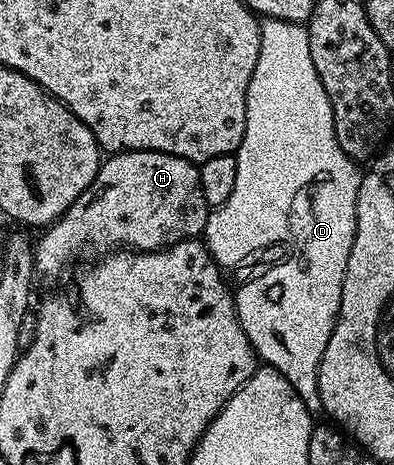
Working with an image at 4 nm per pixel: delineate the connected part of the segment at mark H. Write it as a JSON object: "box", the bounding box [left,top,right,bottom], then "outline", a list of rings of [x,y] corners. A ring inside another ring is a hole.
{"box":[34,149,209,278],"outline":[[[128,149],[116,153],[100,164],[93,183],[89,183],[86,191],[67,208],[58,221],[42,230],[43,238],[34,242],[36,274],[40,278],[55,277],[66,265],[73,264],[75,257],[82,253],[95,253],[98,249],[107,251],[112,247],[122,247],[127,251],[141,253],[168,249],[170,245],[198,238],[207,225],[208,212],[209,206],[201,191],[199,165],[196,162],[148,149]]]}

